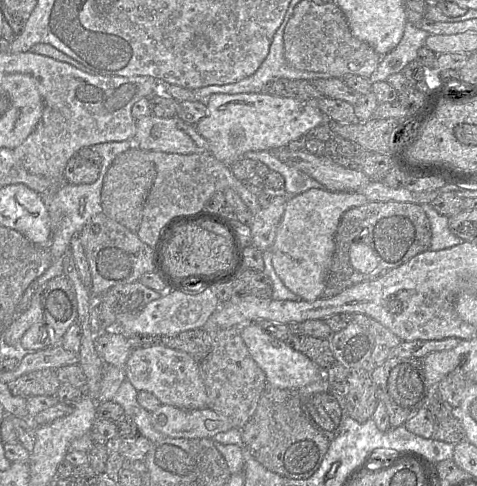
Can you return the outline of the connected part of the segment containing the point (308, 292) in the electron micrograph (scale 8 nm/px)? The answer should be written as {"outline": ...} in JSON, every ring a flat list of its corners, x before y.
{"outline":[[311,188,291,198,287,198,285,210,271,247,272,264,284,285,302,300,313,302,323,296,326,279,335,251,334,236,342,215,353,207,367,204,367,198,358,192,338,192]]}

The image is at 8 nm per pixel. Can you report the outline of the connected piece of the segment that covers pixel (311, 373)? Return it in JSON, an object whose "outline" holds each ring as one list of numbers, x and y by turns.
{"outline":[[256,323,239,328,240,335,254,361,263,370,267,384,281,389,300,389,324,378,324,371,303,353,295,350,289,342,283,342,268,334]]}

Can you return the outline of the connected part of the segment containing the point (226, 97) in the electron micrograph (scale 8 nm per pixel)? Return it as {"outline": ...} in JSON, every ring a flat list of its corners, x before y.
{"outline":[[268,92,215,93,206,100,207,113,196,125,207,141,208,152,230,166,249,151,277,151,327,122,314,102,273,95]]}

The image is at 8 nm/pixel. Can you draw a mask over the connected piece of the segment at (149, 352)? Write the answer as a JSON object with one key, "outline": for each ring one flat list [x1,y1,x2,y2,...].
{"outline":[[161,344,132,350,125,363,126,379,139,391,154,394,162,405,184,410,207,407,207,394,200,375,199,362,186,352]]}

